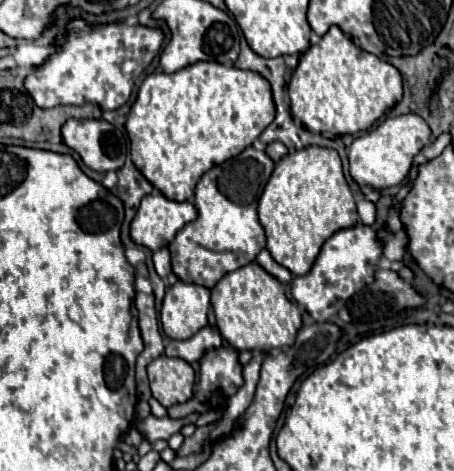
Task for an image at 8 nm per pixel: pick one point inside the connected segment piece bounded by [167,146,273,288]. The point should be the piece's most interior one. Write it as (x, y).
(226, 234)

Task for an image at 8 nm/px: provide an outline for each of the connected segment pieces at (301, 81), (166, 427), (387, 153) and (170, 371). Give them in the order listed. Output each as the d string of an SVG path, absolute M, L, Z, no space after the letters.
M331 26L331 30L321 38L321 42L317 46L311 46L300 56L297 68L290 68L288 65L290 55L279 56L283 57L286 66L285 80L291 80L291 82L286 81L287 92L289 84L288 100L290 107L291 98L291 114L297 118L294 119L296 122L299 124L303 122L309 130L321 132L321 135L326 138L342 143L343 134L357 134L357 132L369 130L371 124L377 122L381 116L385 116L387 110L391 110L403 96L403 82L401 82L401 74L397 72L397 68L379 60L377 56L361 50L359 46L355 46L337 26Z
M191 414L191 416L183 418L183 420L171 420L171 418L155 418L155 416L149 416L149 418L145 418L145 420L139 420L139 422L135 424L135 428L141 430L143 434L147 434L149 442L153 444L153 442L159 440L159 438L169 438L171 434L179 432L179 428L181 428L183 424L193 424L197 418L199 418L199 414Z
M413 112L383 120L375 130L371 130L371 132L353 140L353 144L349 148L351 178L361 188L371 186L375 190L391 188L391 186L401 184L409 174L413 156L429 142L429 138L431 138L429 126L425 124L425 120L421 120L421 116L417 116Z
M159 356L149 364L147 372L153 398L157 398L165 408L191 398L195 372L185 360Z

